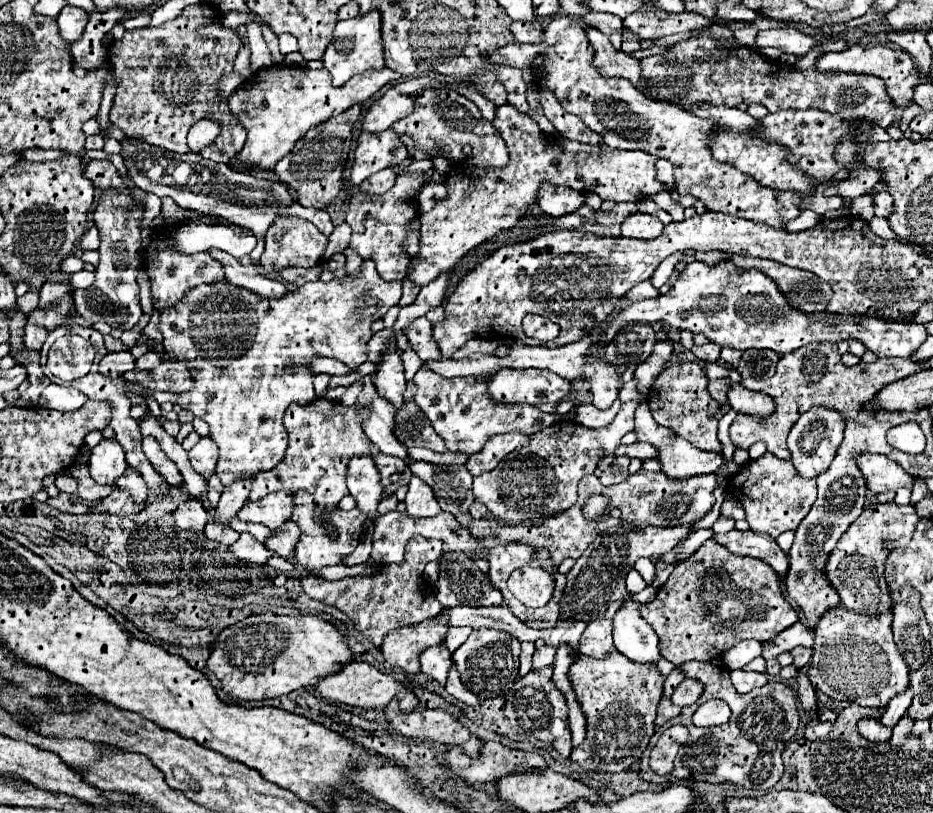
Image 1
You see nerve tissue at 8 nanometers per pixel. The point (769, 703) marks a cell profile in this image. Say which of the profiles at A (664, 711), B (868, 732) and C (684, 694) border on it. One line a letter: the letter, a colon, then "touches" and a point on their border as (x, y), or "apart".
A: touches (676, 715)
B: apart
C: touches (699, 681)

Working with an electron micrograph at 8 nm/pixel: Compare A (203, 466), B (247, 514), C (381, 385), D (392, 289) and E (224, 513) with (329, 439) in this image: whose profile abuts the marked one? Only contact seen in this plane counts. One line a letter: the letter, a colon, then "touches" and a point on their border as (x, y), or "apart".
A: apart
B: touches (270, 493)
C: apart
D: touches (286, 432)
E: touches (250, 488)

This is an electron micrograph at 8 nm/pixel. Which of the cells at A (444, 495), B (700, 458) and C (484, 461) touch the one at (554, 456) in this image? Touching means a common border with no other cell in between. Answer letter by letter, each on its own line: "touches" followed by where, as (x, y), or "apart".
A: touches (472, 489)
B: touches (634, 414)
C: touches (505, 457)

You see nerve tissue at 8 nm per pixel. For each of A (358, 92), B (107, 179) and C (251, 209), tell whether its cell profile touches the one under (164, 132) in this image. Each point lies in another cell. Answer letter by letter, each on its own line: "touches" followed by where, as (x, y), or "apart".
A: touches (243, 127)
B: apart
C: touches (158, 145)

